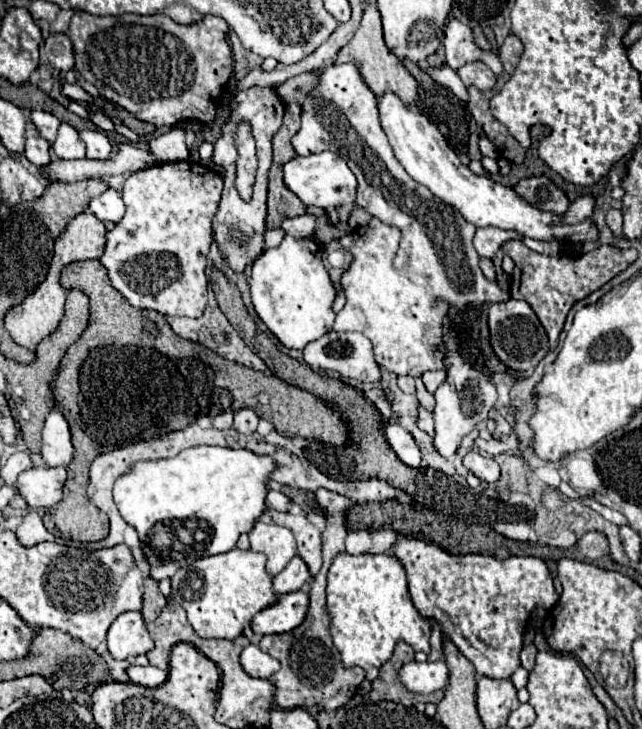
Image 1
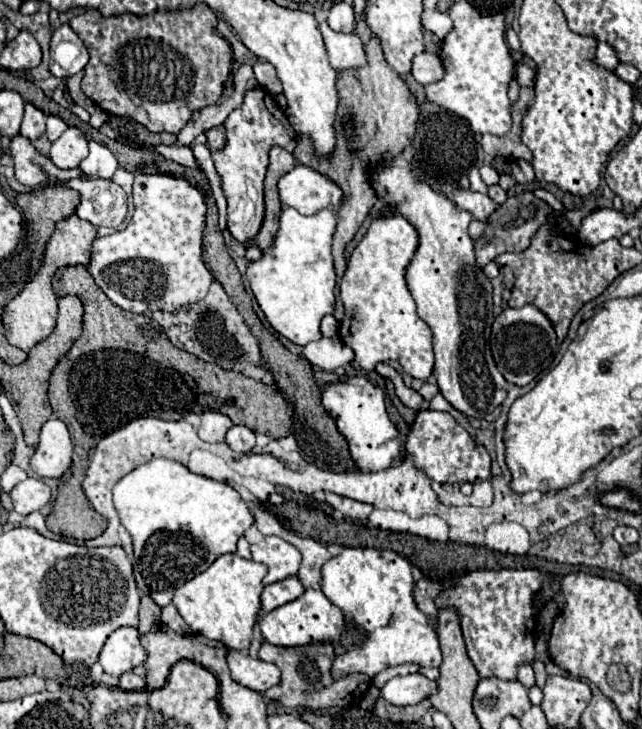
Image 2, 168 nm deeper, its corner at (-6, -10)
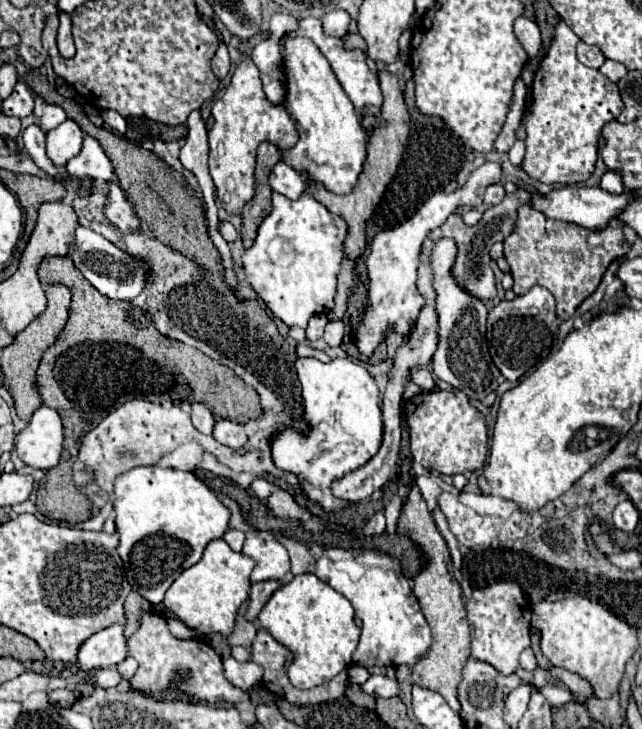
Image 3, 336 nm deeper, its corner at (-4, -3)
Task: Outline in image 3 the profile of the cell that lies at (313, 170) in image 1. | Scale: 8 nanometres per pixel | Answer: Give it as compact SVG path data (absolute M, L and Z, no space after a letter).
M279 161L273 167L273 171L269 175L269 183L271 183L273 191L277 191L277 193L281 193L281 195L285 195L293 201L299 199L307 191L303 177L291 165L287 165L285 161Z

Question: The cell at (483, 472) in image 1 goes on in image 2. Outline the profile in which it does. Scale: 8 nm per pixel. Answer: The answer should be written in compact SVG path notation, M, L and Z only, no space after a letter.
M421 410L415 416L415 422L407 436L407 454L411 456L417 470L425 472L431 480L443 484L443 482L459 482L465 480L475 484L481 480L491 478L491 456L485 450L485 446L477 444L477 440L471 438L471 434L461 428L455 418L449 412L437 412L437 410Z

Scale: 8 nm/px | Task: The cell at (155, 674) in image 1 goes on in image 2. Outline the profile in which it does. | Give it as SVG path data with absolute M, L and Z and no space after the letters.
M125 672L119 676L119 688L121 690L143 690L145 680L141 676L135 676L133 672Z

